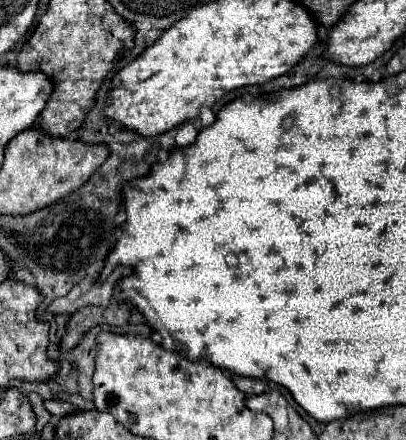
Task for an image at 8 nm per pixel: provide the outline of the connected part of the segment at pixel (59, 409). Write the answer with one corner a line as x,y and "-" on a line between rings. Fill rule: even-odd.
57,399
45,401
45,409
47,409
53,417
57,417
57,419
61,419
61,417
65,417
65,415
77,413
77,407
75,407
75,405
71,405
71,403
67,403
67,401
57,401

